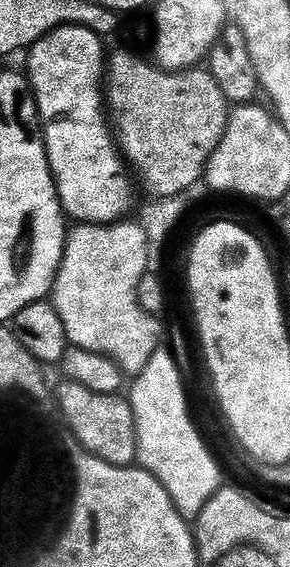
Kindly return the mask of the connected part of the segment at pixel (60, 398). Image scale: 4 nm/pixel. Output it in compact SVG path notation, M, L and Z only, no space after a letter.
M65 380L62 383L61 387L56 387L55 401L61 417L79 440L82 450L91 452L112 466L132 467L137 462L137 429L128 397L120 393L91 392L91 388L78 382Z

